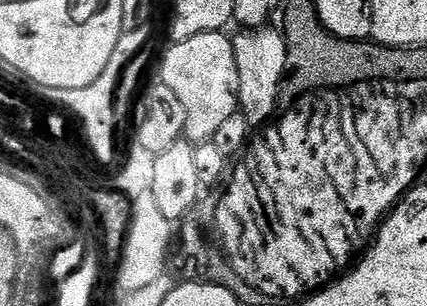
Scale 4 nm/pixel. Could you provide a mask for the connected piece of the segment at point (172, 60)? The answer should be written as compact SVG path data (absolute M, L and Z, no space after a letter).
M224 31L195 34L195 38L187 38L170 43L165 57L161 60L160 83L171 86L179 103L183 105L185 115L184 139L190 142L209 142L231 118L231 114L238 111L237 84L239 74L235 62L235 50L232 39Z

